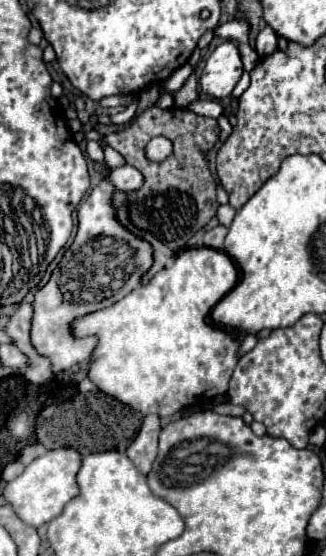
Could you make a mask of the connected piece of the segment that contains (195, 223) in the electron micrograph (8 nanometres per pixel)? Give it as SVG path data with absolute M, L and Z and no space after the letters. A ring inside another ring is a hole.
M151 106L143 114L139 114L129 128L105 136L105 142L111 148L115 148L117 152L121 152L123 158L127 160L127 164L135 166L145 176L145 186L129 194L129 216L131 216L131 222L137 228L141 228L141 230L151 230L169 248L183 250L187 246L187 240L195 232L199 232L215 216L217 206L219 206L217 204L217 186L215 186L215 180L213 180L213 176L209 172L209 162L207 162L207 152L219 142L219 122L215 118L199 116L193 110L189 110L189 108L177 108L177 106L173 106L169 110L163 110L163 108ZM159 134L165 136L165 138L169 138L173 142L175 150L173 150L173 154L165 162L155 164L155 162L149 162L145 158L145 144L153 136L159 136Z

